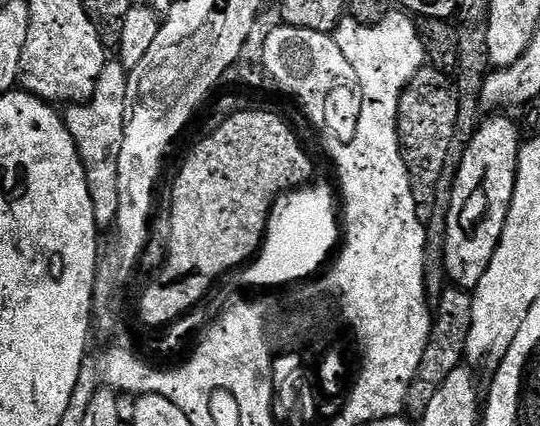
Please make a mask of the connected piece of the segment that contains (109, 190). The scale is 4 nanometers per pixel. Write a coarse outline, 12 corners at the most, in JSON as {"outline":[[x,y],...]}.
{"outline":[[106,63],[95,94],[64,109],[98,229],[119,214],[130,69]]}

